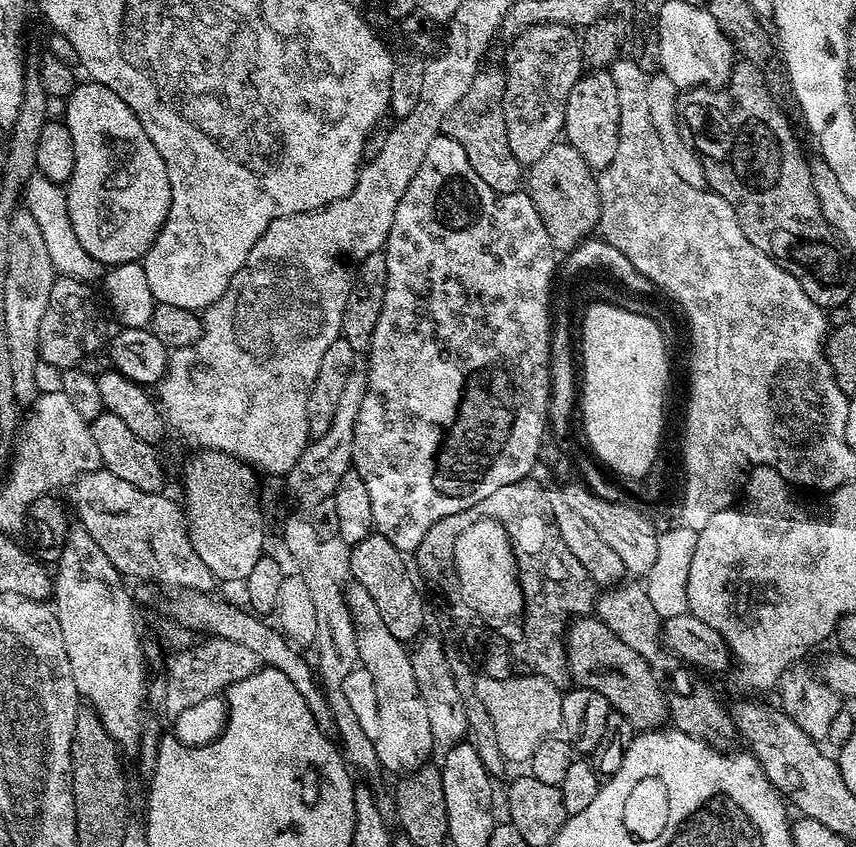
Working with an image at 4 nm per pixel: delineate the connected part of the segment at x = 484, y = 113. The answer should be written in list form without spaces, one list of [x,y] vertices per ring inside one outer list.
[[[499,63],[481,66],[474,74],[474,82],[470,82],[470,90],[462,94],[458,106],[446,114],[443,135],[454,138],[462,150],[466,150],[466,158],[470,166],[474,166],[474,174],[490,186],[495,192],[518,192],[522,188],[522,166],[518,158],[510,150],[510,142],[506,138],[506,118],[502,110],[502,102],[506,94],[506,74]]]

